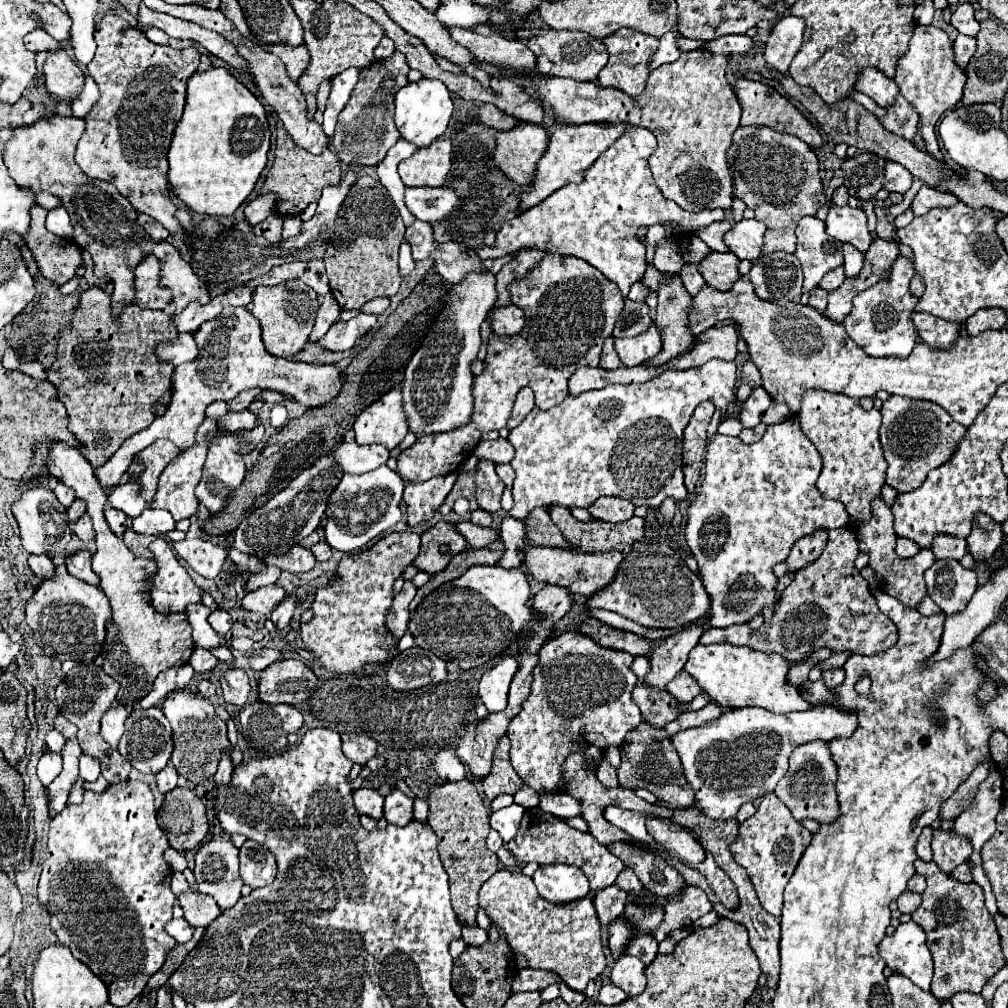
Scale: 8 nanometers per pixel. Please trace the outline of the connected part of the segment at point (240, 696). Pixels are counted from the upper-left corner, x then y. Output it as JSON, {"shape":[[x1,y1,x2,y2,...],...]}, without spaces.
{"shape":[[230,668,222,678,220,678,222,694,226,704,232,704,236,708,242,708,250,696,250,678,244,670,240,668]]}

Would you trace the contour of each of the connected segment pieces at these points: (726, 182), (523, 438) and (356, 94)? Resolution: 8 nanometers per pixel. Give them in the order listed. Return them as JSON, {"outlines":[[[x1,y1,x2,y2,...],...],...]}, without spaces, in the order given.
{"outlines":[[[450,30,452,38,466,46,478,62,498,66,502,72,514,70,510,76,534,100,548,106,560,124,580,126,584,122,630,122,650,128,658,140,656,152,650,156,650,168,662,194,690,212,724,208,732,204,734,180,728,168,728,148,732,134,740,126,740,102,734,88,726,80,728,58,716,56,706,48,682,52,676,62,662,64,648,76,646,90,640,96,628,96,618,88,602,88,598,80,580,82,574,78,544,76,536,68,536,54,522,40,508,40,500,34,482,36,478,32]],[[710,360,700,368,690,368,690,370,676,370,676,368,666,368,666,372,662,370,658,376,650,378,644,384,612,384,606,386,602,390,590,390,586,394,580,396,566,396,566,400,550,410,538,410,536,406,532,408,532,412,524,418,524,422,510,430,510,444,516,448,516,456,512,458,512,468,516,472,516,480,514,480,514,508,510,510,510,516,516,520,524,520,534,508,538,506,566,506,566,508,590,508,600,496,620,496,620,498,628,498,630,502,634,502,636,506,648,506,648,508,658,508,662,504,662,500,666,498,674,498,674,500,686,500,688,492,684,486,684,476,682,476,682,432,694,412,694,408,698,406,698,402,702,400,712,400,716,410,720,412,720,418,726,420,730,418,730,410,732,408,740,408,740,402,736,398,736,364,734,362,722,362,722,360]],[[394,52,390,58,384,60,374,60,362,70,348,104,338,116,336,134,332,138,332,150,342,162,376,166,400,140,400,132,394,124,394,96,408,82,408,72,410,66,402,52]]]}

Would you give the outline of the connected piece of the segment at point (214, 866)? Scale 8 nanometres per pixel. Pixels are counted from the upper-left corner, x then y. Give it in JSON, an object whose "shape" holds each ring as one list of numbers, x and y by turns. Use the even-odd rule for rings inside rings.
{"shape":[[226,838,208,840,196,854,196,890,212,896,222,910,240,898,242,878,238,874,238,848]]}

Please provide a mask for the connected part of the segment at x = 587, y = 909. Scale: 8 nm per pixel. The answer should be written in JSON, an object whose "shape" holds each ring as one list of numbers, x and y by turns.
{"shape":[[502,868,482,884,482,888,480,888,480,906,486,910,492,924,496,924,496,928,502,932,502,936,510,944,512,952,522,954,528,960,530,968,552,970,570,988,574,988,578,992,584,992,588,980,596,978,606,966,606,958,604,958,604,950,602,950,602,942,600,942,600,924,598,924,598,916,594,912,592,896,594,896,594,892,590,892,590,896,586,896,582,900,556,906,556,904,550,904,544,898,540,898,532,878,524,876,522,870]]}

